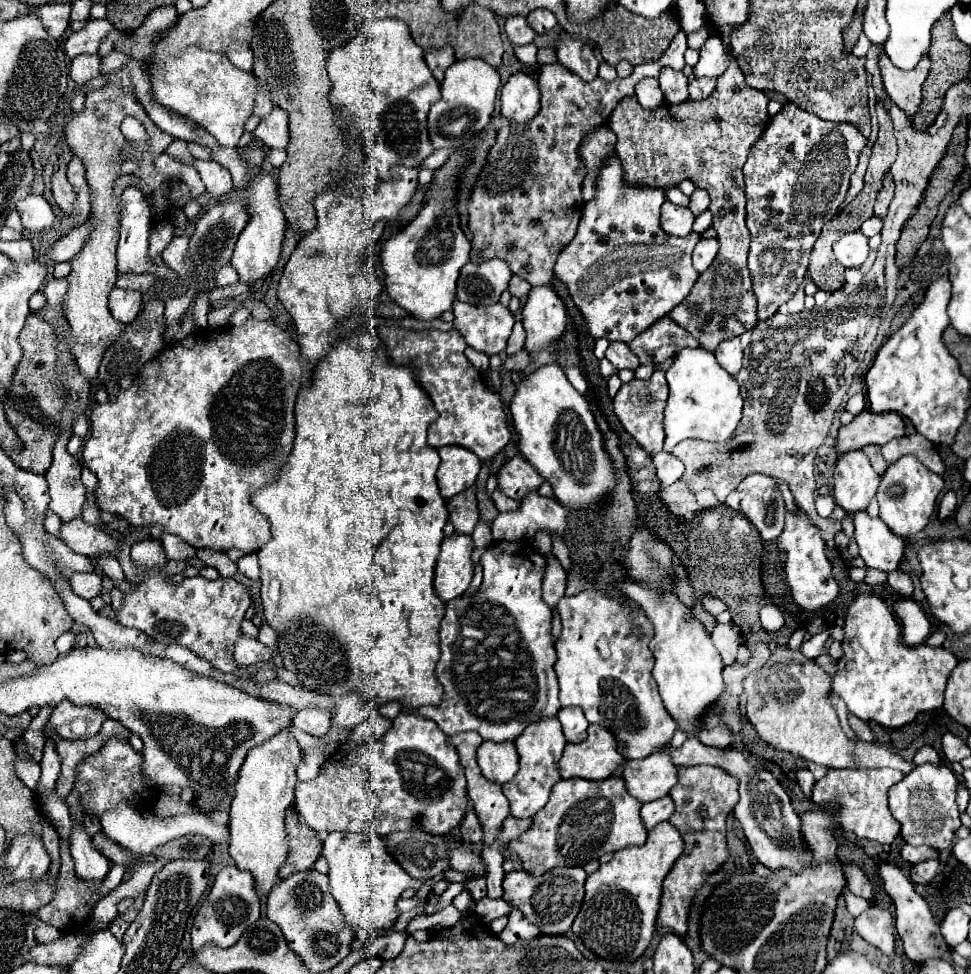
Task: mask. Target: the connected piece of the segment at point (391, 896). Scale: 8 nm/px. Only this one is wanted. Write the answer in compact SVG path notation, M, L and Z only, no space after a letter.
M330 832L324 840L322 856L330 864L330 892L346 922L350 922L358 934L380 934L390 928L398 918L396 900L406 888L414 888L414 880L396 864L396 860L392 860L384 838L374 834Z

